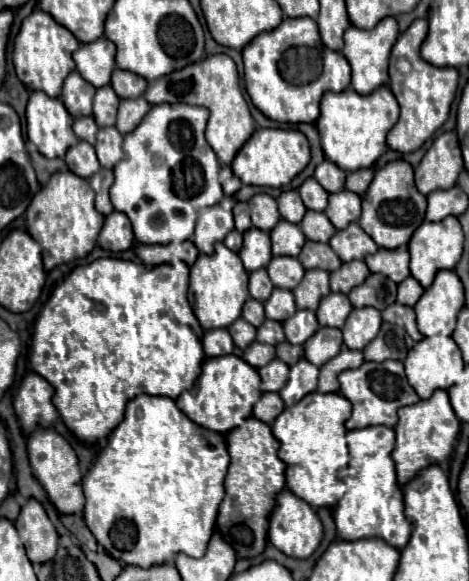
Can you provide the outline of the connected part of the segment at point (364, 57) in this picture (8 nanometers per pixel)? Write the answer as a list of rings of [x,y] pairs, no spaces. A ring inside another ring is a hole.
[[[395,17],[381,19],[381,23],[377,23],[377,27],[373,27],[373,29],[359,29],[359,27],[351,25],[345,31],[345,47],[341,53],[345,55],[345,59],[351,65],[351,87],[357,93],[367,95],[373,89],[377,89],[389,81],[387,63],[389,63],[389,53],[391,53],[391,47],[395,43],[397,35],[399,35],[399,27],[397,27]]]

